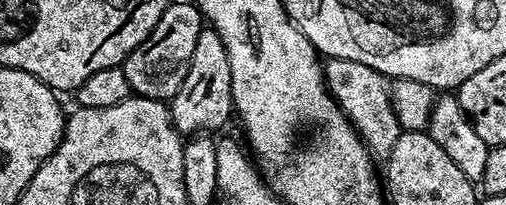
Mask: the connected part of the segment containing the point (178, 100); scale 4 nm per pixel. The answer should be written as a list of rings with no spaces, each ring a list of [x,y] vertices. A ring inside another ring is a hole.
[[[205,26],[198,34],[194,58],[190,58],[190,70],[186,70],[186,78],[182,86],[178,86],[178,94],[174,94],[168,104],[168,113],[172,116],[172,125],[184,138],[219,133],[219,128],[228,119],[233,119],[230,58],[226,58],[226,46],[215,28]]]

